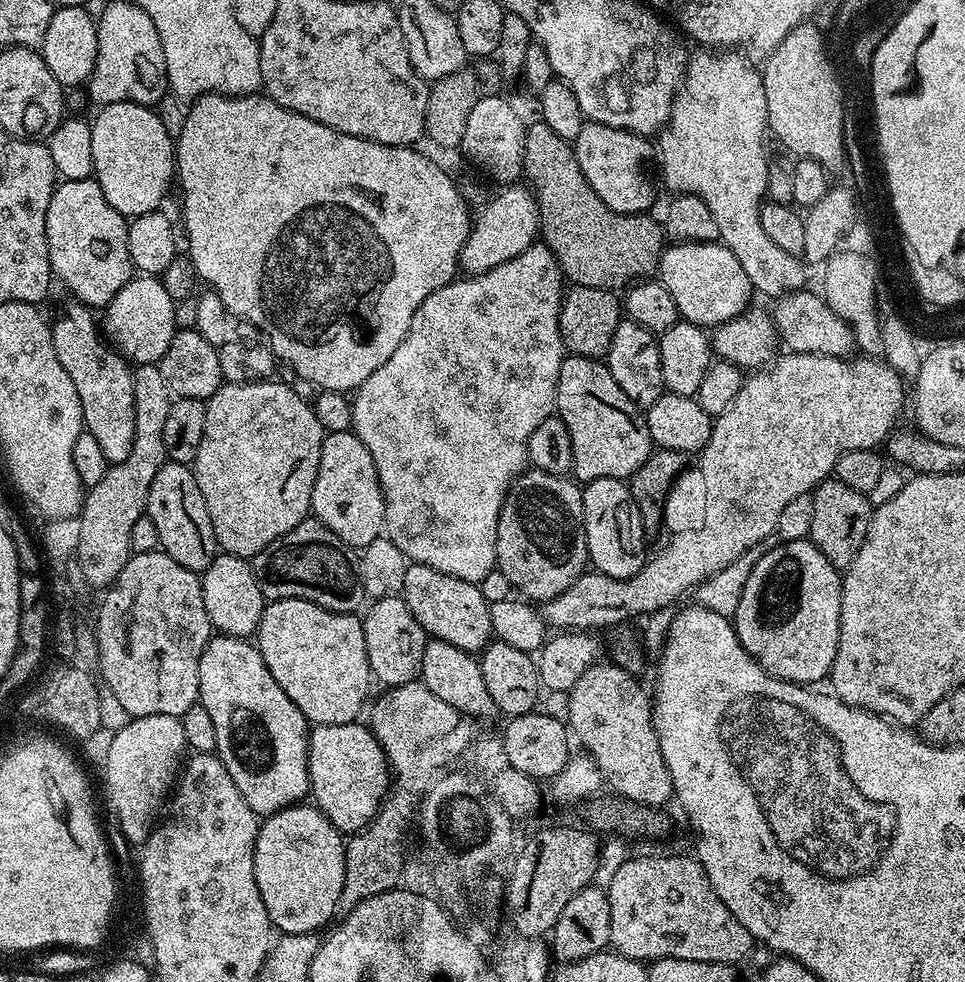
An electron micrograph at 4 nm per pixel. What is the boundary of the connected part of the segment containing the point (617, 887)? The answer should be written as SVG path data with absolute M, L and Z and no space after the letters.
M695 855L688 856L636 856L627 858L622 862L622 866L614 873L614 878L606 886L608 893L608 901L610 902L610 944L615 951L621 952L624 956L629 956L632 960L641 962L651 962L653 960L661 960L669 956L670 958L682 958L683 960L693 960L694 962L710 962L711 964L735 964L739 965L740 960L747 961L754 949L754 941L750 930L746 930L746 926L742 926L742 922L738 922L738 918L734 918L734 914L730 914L730 910L726 910L726 902L722 902L722 898L718 898L718 894L714 894L714 886L710 886L710 878L706 878L706 870L700 865L700 861Z

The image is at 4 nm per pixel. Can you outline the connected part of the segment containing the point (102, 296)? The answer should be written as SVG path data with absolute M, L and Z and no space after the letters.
M94 178L86 180L65 180L57 183L52 191L50 206L46 210L46 242L48 257L52 267L52 275L60 280L73 292L75 299L81 304L88 305L93 310L104 310L114 299L128 280L134 276L130 246L126 246L128 220L110 202L106 202L106 194L102 194L102 186Z

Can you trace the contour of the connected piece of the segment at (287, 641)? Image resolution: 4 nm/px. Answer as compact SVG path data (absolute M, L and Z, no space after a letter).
M302 598L273 600L264 605L254 643L274 674L274 682L313 725L350 724L359 717L368 687L374 684L359 615L331 612Z

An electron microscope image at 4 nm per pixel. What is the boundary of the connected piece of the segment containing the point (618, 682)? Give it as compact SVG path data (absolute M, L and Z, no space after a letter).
M597 662L586 669L572 689L567 691L569 712L566 723L571 735L580 739L580 748L592 757L597 770L603 776L603 783L612 788L615 795L632 800L636 804L645 804L651 808L664 806L667 800L673 799L672 779L666 770L662 750L658 746L656 728L652 725L653 697L643 688L641 681L632 676L626 669L615 662Z

